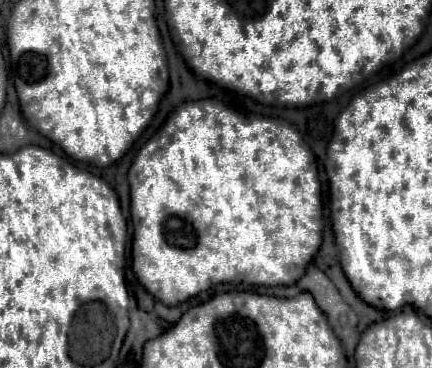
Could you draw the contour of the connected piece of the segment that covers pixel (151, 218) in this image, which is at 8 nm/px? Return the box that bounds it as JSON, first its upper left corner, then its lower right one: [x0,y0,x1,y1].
[129,99,323,307]

